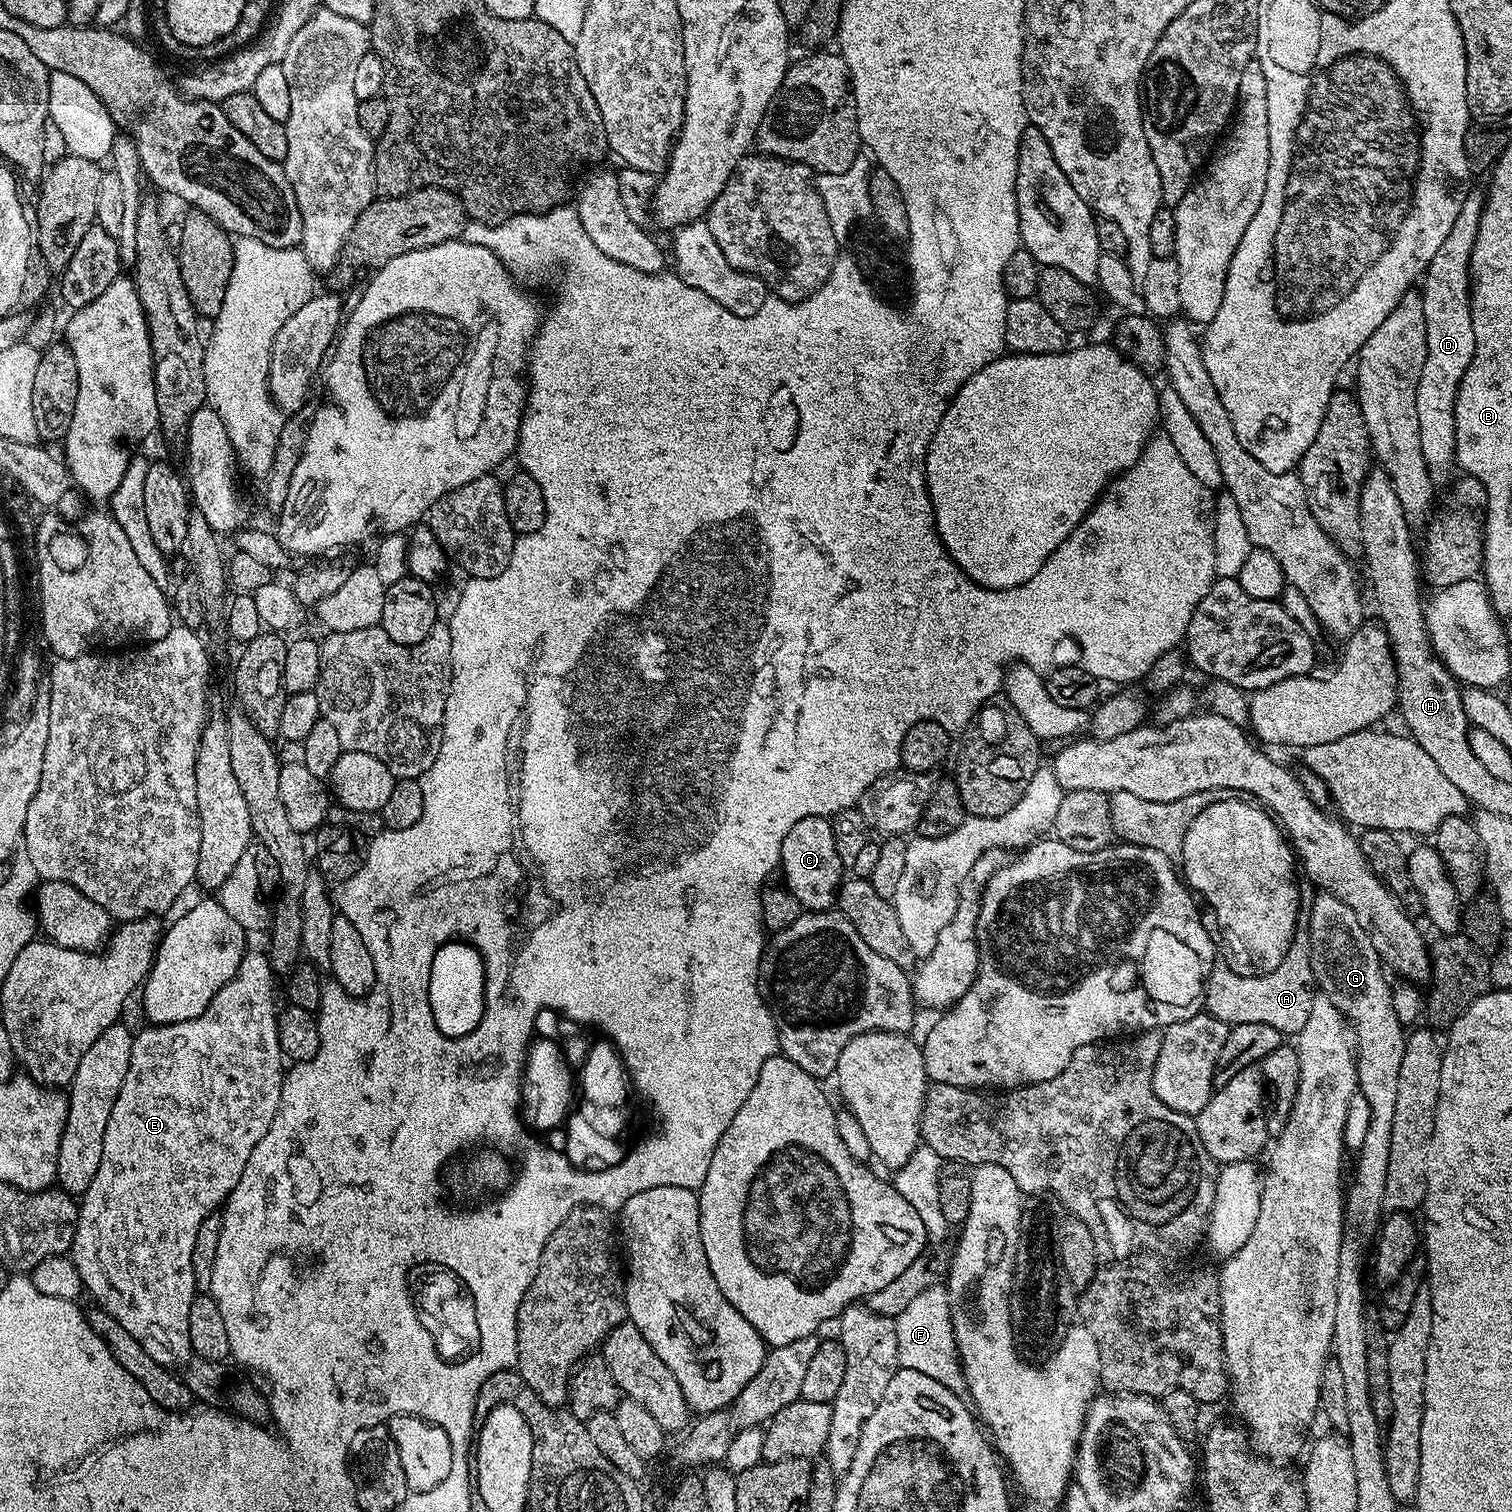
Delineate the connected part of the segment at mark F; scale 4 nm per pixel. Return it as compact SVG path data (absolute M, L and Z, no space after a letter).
M947 1287L924 1288L922 1294L918 1294L914 1302L910 1302L910 1306L906 1306L906 1310L902 1310L902 1314L895 1317L895 1322L898 1338L896 1359L899 1367L918 1370L918 1374L926 1374L926 1378L934 1378L934 1382L942 1382L946 1390L950 1390L955 1396L963 1397L966 1392L964 1370L960 1366L960 1355L956 1349Z

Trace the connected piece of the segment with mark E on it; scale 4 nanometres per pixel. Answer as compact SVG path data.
M252 964L252 968L248 968L252 976L248 976L244 984L232 984L232 1000L224 1000L224 996L220 996L220 1004L210 1001L208 1008L198 1018L177 1024L148 1026L145 1032L135 1033L130 1066L118 1090L114 1110L110 1110L110 1122L106 1122L106 1138L102 1138L102 1162L98 1162L98 1174L94 1174L90 1186L86 1186L84 1195L78 1200L76 1233L72 1239L70 1259L78 1270L81 1285L100 1302L99 1307L103 1311L111 1314L119 1324L126 1326L126 1330L130 1330L130 1334L134 1334L134 1338L138 1338L150 1358L165 1366L172 1366L175 1360L183 1361L190 1352L190 1302L198 1295L191 1269L191 1254L198 1228L206 1217L227 1201L234 1186L238 1186L238 1178L242 1178L242 1170L246 1170L246 1162L250 1162L254 1146L264 1137L266 1130L270 1130L276 1112L280 1109L286 1057L280 1049L276 1029L278 1008L276 1004L271 1008L268 1008L268 1004L256 1004L256 996L260 996L260 992L268 992L268 988L256 980L256 968L260 968L260 964Z

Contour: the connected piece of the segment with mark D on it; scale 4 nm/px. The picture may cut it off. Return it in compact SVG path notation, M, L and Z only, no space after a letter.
M1469 191L1468 196L1462 202L1462 210L1458 210L1458 218L1450 234L1446 234L1446 242L1438 246L1438 254L1425 268L1422 277L1422 295L1424 298L1424 313L1426 314L1426 362L1422 362L1422 374L1418 378L1418 394L1416 405L1418 406L1418 434L1422 438L1422 458L1428 467L1428 477L1433 485L1440 486L1451 478L1456 463L1456 426L1455 406L1458 398L1458 388L1470 362L1474 358L1476 339L1474 338L1474 326L1472 325L1472 294L1470 291L1470 277L1468 263L1470 254L1474 250L1474 242L1478 238L1478 226L1480 225L1480 212L1484 208L1484 196Z

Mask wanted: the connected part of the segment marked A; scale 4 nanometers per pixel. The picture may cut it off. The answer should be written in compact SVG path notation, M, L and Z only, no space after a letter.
M1300 934L1292 941L1281 965L1265 976L1242 977L1227 966L1213 968L1204 988L1202 1004L1208 1007L1205 1008L1207 1015L1229 1026L1242 1022L1266 1022L1266 1026L1274 1026L1274 1030L1295 1034L1306 1026L1306 1018L1310 1018L1313 995L1312 947L1308 945L1307 935Z

